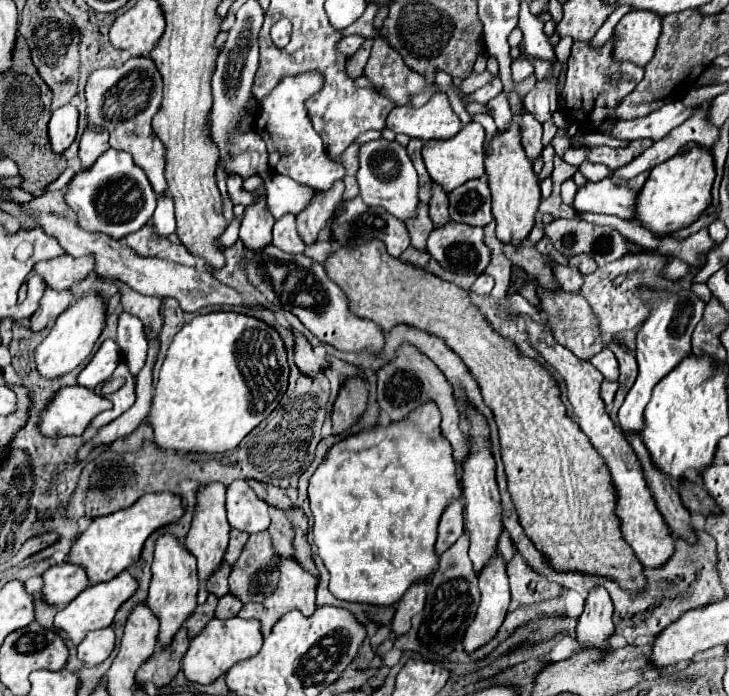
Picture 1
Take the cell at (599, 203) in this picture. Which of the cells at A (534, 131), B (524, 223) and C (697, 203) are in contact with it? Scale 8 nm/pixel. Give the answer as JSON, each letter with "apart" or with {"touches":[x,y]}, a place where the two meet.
{"A":"apart","B":"apart","C":{"touches":[635,206]}}

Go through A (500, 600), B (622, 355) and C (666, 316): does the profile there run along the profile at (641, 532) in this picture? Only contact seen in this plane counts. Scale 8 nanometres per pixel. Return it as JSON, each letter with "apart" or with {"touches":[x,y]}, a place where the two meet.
{"A":"apart","B":{"touches":[611,418]},"C":{"touches":[621,429]}}

